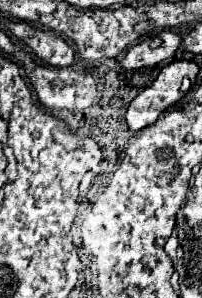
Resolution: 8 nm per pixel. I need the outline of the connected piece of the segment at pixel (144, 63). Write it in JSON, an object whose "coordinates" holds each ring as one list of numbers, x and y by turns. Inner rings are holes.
{"coordinates":[[161,31,155,39,145,39,137,45,133,45,127,55,121,61,123,69,143,69,143,67,153,67,169,57,175,55,177,47,181,43,181,37,173,31],[159,39,159,41,157,41]]}

